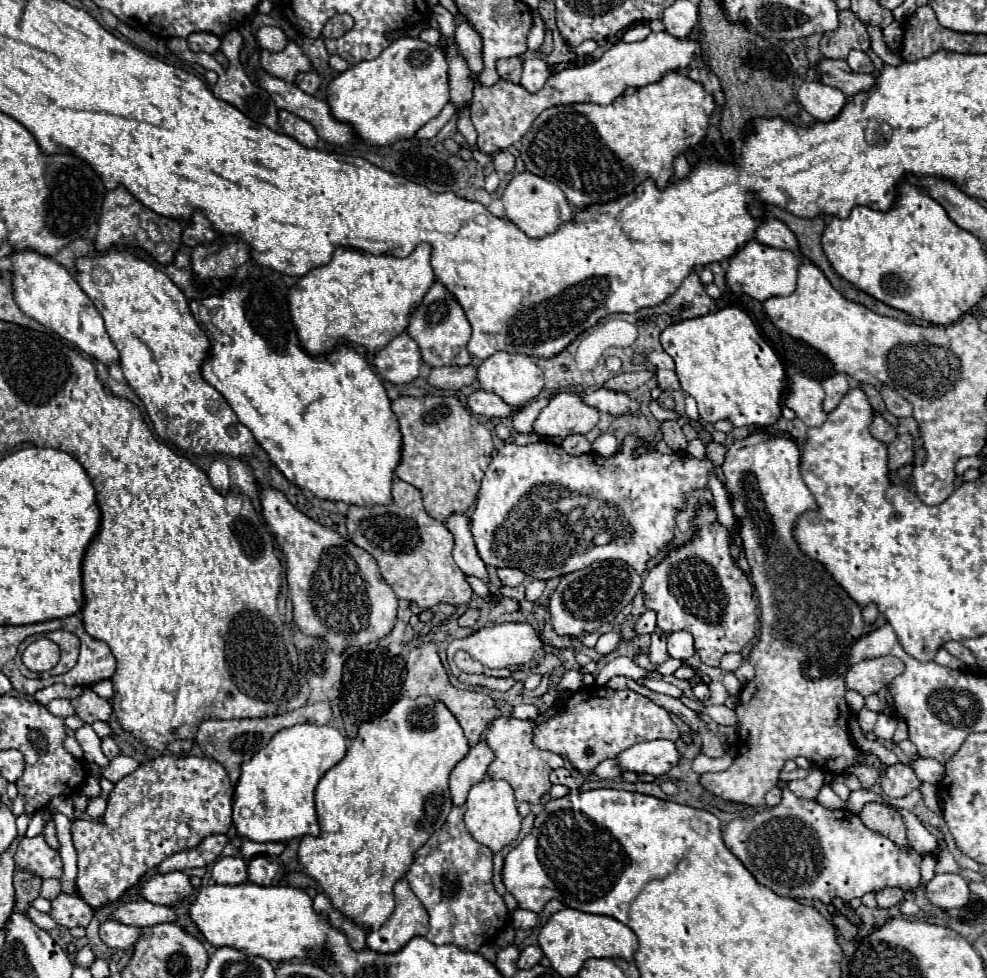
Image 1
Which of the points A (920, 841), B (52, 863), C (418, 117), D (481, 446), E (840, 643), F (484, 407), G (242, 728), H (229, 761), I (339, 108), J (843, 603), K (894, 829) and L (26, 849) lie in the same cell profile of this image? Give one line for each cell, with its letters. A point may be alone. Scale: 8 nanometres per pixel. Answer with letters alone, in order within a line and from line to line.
A
B L
C I
D
E J
F
G H
K

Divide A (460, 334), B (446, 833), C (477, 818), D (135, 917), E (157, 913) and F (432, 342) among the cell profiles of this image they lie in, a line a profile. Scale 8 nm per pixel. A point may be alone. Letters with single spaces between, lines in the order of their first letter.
A F
B
C
D E

